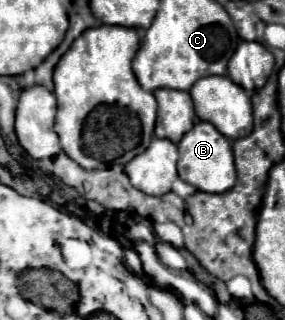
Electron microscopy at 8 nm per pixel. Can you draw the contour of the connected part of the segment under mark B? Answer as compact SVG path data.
M198 121L178 143L180 159L178 159L178 175L182 181L194 185L198 191L206 193L224 193L236 183L236 165L234 153L230 149L228 139L216 131L212 123Z

